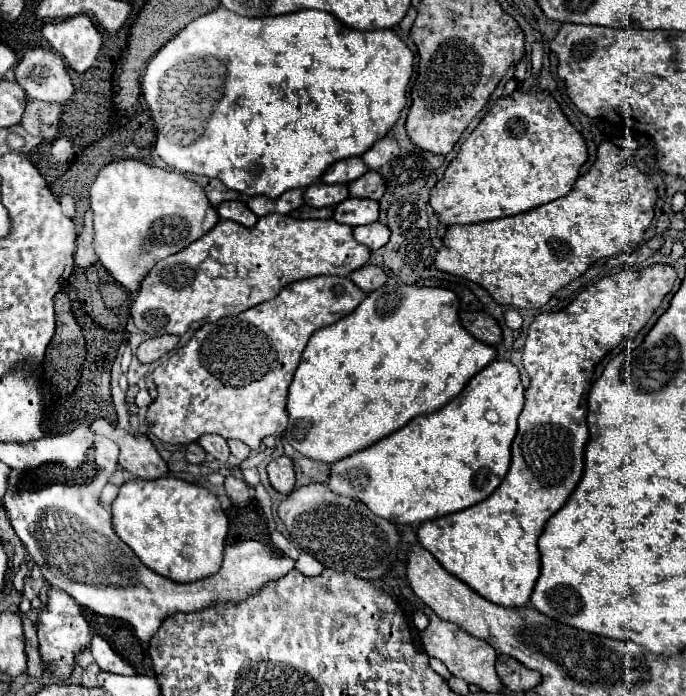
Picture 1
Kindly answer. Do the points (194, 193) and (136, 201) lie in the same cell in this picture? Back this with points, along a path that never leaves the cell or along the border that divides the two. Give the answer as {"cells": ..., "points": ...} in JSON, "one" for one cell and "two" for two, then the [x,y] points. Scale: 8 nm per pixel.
{"cells":"one","points":[[165,191]]}

